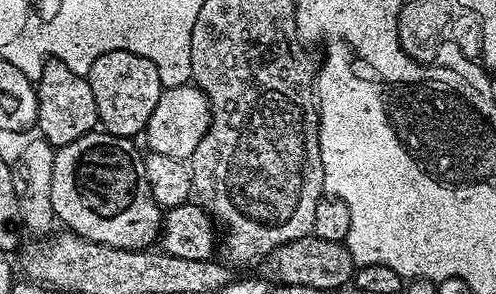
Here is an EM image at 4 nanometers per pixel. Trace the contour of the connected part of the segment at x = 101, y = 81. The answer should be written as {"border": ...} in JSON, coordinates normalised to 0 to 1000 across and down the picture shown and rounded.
{"border":[[[262,173],[208,180],[183,221],[177,248],[183,316],[192,316],[192,371],[198,422],[224,459],[250,473],[282,463],[292,442],[313,357],[329,306],[321,276],[321,235],[296,194],[280,194]]]}

